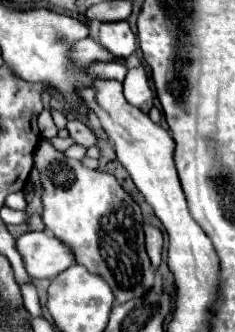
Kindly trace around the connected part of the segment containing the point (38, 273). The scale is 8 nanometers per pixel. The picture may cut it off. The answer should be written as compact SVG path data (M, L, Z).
M46 232L22 234L18 250L24 256L30 278L54 278L74 262L70 246Z

